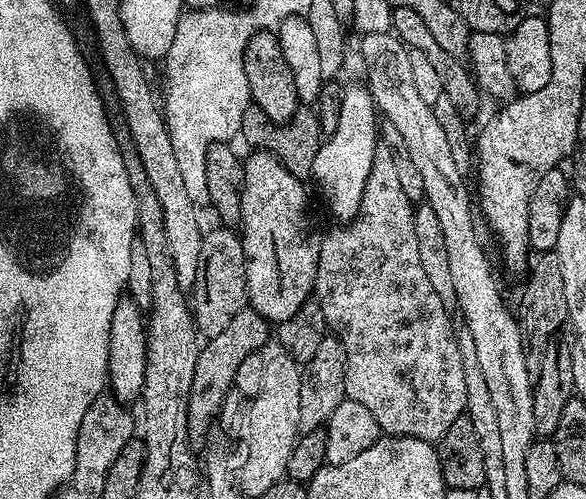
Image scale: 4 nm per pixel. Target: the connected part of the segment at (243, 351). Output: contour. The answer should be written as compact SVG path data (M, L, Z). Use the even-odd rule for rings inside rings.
M247 306L240 310L240 314L236 314L236 318L232 318L232 322L228 322L225 330L220 330L220 334L209 337L199 347L196 374L192 374L192 390L188 394L188 434L191 445L201 445L204 440L202 428L209 429L215 423L216 414L220 412L225 396L234 387L240 361L248 358L250 352L265 349L269 336L271 339L271 325L255 308Z

